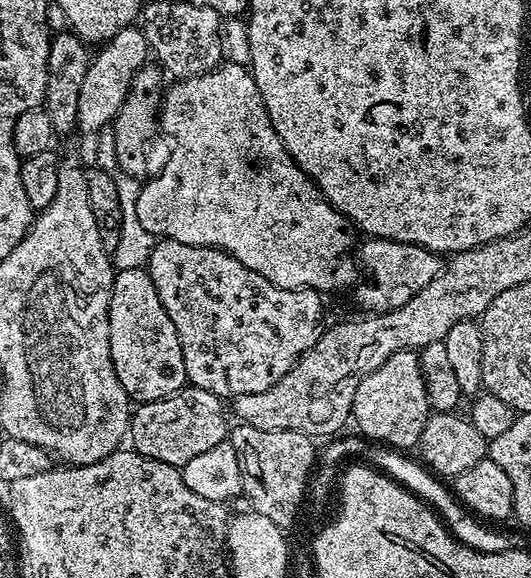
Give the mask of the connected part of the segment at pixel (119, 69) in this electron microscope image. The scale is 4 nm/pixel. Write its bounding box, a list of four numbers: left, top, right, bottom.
[77,27,150,135]

